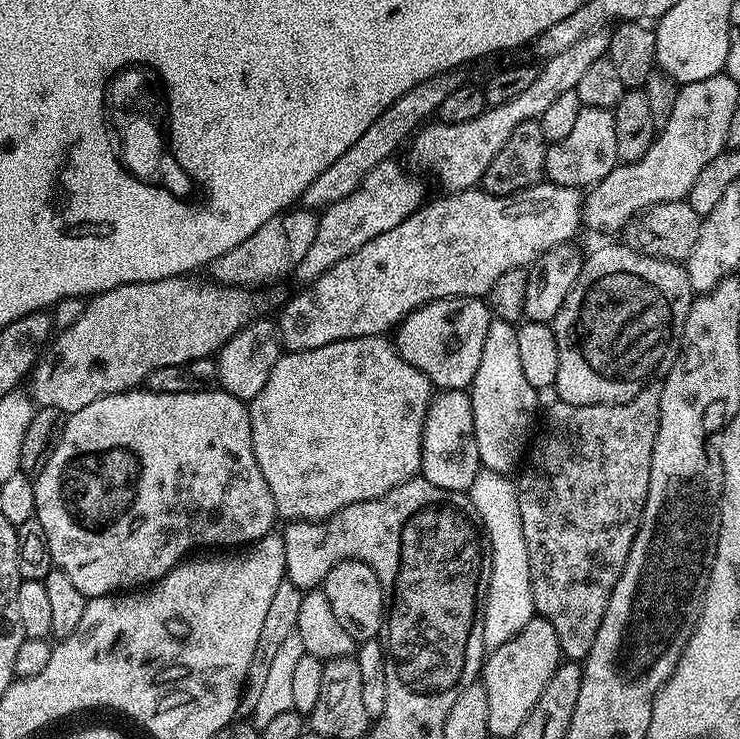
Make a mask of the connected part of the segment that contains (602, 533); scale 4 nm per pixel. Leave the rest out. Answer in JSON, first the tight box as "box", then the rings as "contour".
{"box":[515,382,660,662],"contour":[[[649,382],[638,394],[634,394],[634,398],[621,404],[574,406],[570,402],[558,400],[556,405],[543,409],[538,431],[527,449],[526,463],[523,465],[523,468],[525,467],[524,473],[521,474],[520,480],[515,481],[515,486],[516,497],[518,498],[518,514],[522,522],[522,534],[526,538],[526,550],[530,562],[532,606],[535,615],[546,618],[546,622],[550,622],[550,626],[554,626],[554,634],[558,634],[560,655],[565,661],[583,662],[590,654],[590,646],[594,646],[594,638],[598,638],[598,626],[602,626],[602,618],[606,614],[610,594],[626,566],[626,558],[630,558],[630,546],[634,546],[634,538],[638,534],[642,510],[646,506],[646,494],[650,490],[650,458],[654,458],[654,438],[658,438],[659,421],[660,384],[656,382]]]}

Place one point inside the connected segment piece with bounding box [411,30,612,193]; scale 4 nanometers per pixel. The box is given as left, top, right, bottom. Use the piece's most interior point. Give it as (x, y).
(456, 155)

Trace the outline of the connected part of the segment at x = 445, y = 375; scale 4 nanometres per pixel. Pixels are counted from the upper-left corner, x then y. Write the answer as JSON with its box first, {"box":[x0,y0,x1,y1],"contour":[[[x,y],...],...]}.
{"box":[394,296,493,389],"contour":[[[447,296],[441,300],[431,300],[404,317],[395,329],[394,343],[402,358],[406,358],[410,366],[422,370],[422,374],[437,389],[467,389],[474,374],[478,374],[478,362],[482,362],[482,346],[486,343],[486,330],[490,330],[493,319],[492,311],[483,299],[474,296]]]}

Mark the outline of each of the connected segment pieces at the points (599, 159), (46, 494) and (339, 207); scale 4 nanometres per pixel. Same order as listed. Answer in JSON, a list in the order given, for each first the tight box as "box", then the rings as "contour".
[{"box":[545,107,618,190],"contour":[[[581,107],[578,119],[570,134],[561,140],[553,140],[546,150],[545,177],[558,186],[570,186],[587,190],[602,182],[610,170],[618,167],[618,141],[614,131],[614,114],[611,108]]]},{"box":[34,390,278,598],"contour":[[[133,390],[110,394],[106,398],[98,398],[98,402],[90,402],[90,406],[82,406],[82,410],[71,413],[65,419],[60,444],[54,454],[50,454],[50,462],[46,462],[44,469],[35,473],[34,487],[34,519],[40,523],[42,530],[46,530],[46,542],[50,546],[52,563],[61,568],[66,578],[70,578],[70,582],[74,582],[74,586],[78,586],[78,590],[82,590],[82,594],[89,598],[120,594],[125,590],[136,590],[141,586],[154,584],[197,550],[232,550],[237,546],[251,545],[261,540],[267,532],[273,531],[275,524],[272,523],[277,523],[278,520],[270,486],[266,486],[266,478],[262,478],[262,470],[258,470],[258,462],[254,458],[248,404],[223,390],[194,394],[162,394]]]},{"box":[295,158,426,282],"contour":[[[392,158],[378,162],[378,166],[374,166],[374,170],[366,174],[366,178],[362,178],[358,190],[346,194],[346,198],[334,202],[319,213],[318,234],[314,234],[314,242],[310,242],[306,258],[302,258],[302,262],[296,267],[295,279],[300,279],[300,282],[317,280],[326,270],[330,270],[330,266],[342,262],[342,258],[366,246],[370,238],[378,238],[378,234],[394,230],[398,222],[419,210],[426,200],[424,184],[419,180],[421,177],[413,174],[407,167],[404,169],[402,165],[395,164],[396,162]]]}]

